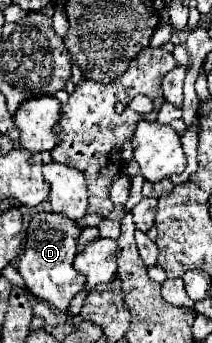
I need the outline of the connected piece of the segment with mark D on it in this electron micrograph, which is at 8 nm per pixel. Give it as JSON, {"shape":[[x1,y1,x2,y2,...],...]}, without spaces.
{"shape":[[36,213,28,225,26,249,18,261,18,271,24,277,30,293,52,305,58,313,68,311,70,301,84,289,86,283,84,275,78,275,78,271,72,267,78,251,78,235,80,229,72,219,58,213]]}

